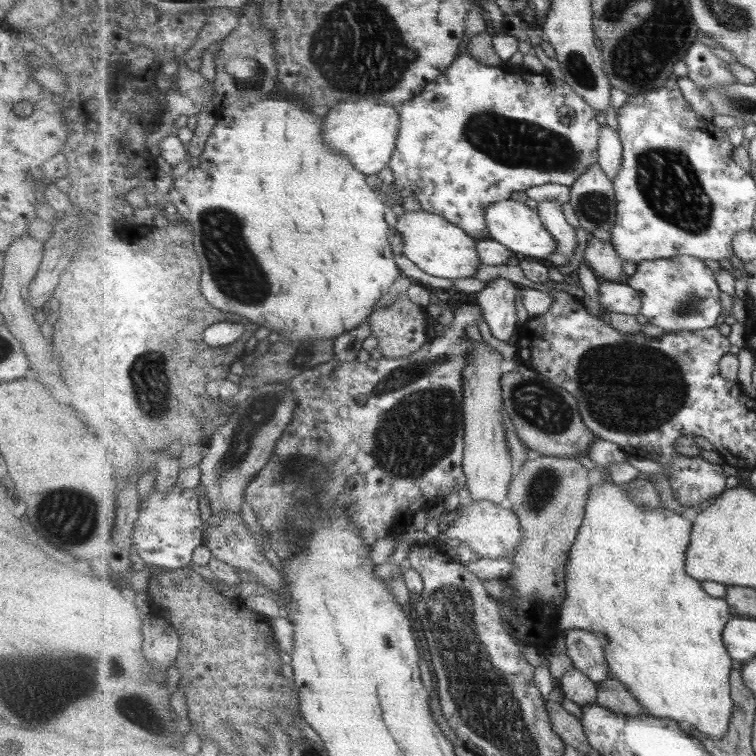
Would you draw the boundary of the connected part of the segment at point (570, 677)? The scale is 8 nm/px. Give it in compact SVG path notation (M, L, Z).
M575 666L565 672L560 682L563 696L581 708L597 703L598 685Z

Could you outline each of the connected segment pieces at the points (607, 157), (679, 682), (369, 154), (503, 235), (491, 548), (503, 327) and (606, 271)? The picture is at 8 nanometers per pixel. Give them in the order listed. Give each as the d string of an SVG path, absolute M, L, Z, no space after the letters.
M604 125L602 126L599 144L600 159L598 162L606 175L614 182L614 178L621 168L624 155L624 146L620 134L613 128L609 128L608 125Z
M597 483L592 486L590 500L586 507L586 517L580 528L574 547L571 549L569 563L566 571L566 601L562 604L558 631L564 633L568 630L587 630L598 634L602 639L606 659L610 671L637 697L637 702L647 710L647 715L657 718L670 718L682 726L691 726L699 729L701 733L714 739L722 739L730 729L731 717L735 714L735 701L731 694L730 674L733 670L732 656L727 650L723 640L723 631L726 624L732 619L729 603L725 598L713 598L703 590L699 579L692 578L686 572L687 549L691 542L693 524L681 514L671 512L665 508L659 510L643 510L642 506L635 504L631 498L631 490L627 485L615 483Z
M361 98L340 101L331 107L322 126L322 138L332 150L344 154L363 174L379 174L390 165L396 150L399 125L402 121L400 107L389 106L385 100Z
M512 199L493 202L486 211L487 226L493 239L511 250L516 258L521 255L533 258L549 258L558 250L558 242L545 226L537 210Z
M466 500L456 510L458 518L453 521L451 527L441 533L436 540L454 538L466 543L481 558L515 558L514 552L518 549L518 544L522 541L522 525L518 514L509 504L495 504L491 500Z
M505 278L488 281L487 286L476 293L478 305L482 307L482 316L496 339L509 342L521 328L521 325L517 324L519 298L520 286Z
M590 236L584 256L601 280L613 281L614 283L626 281L623 273L624 260L616 251L611 240L603 241Z

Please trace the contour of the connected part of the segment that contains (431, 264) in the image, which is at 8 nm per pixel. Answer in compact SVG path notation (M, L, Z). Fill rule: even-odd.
M407 211L397 218L396 230L402 235L403 254L422 271L448 278L471 278L481 266L475 239L446 218L427 211Z

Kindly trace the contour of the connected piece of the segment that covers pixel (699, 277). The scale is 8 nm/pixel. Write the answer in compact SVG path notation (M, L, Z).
M679 255L643 261L627 279L627 284L640 292L643 303L641 314L650 324L659 326L667 333L710 329L717 327L723 317L717 273L700 258Z

